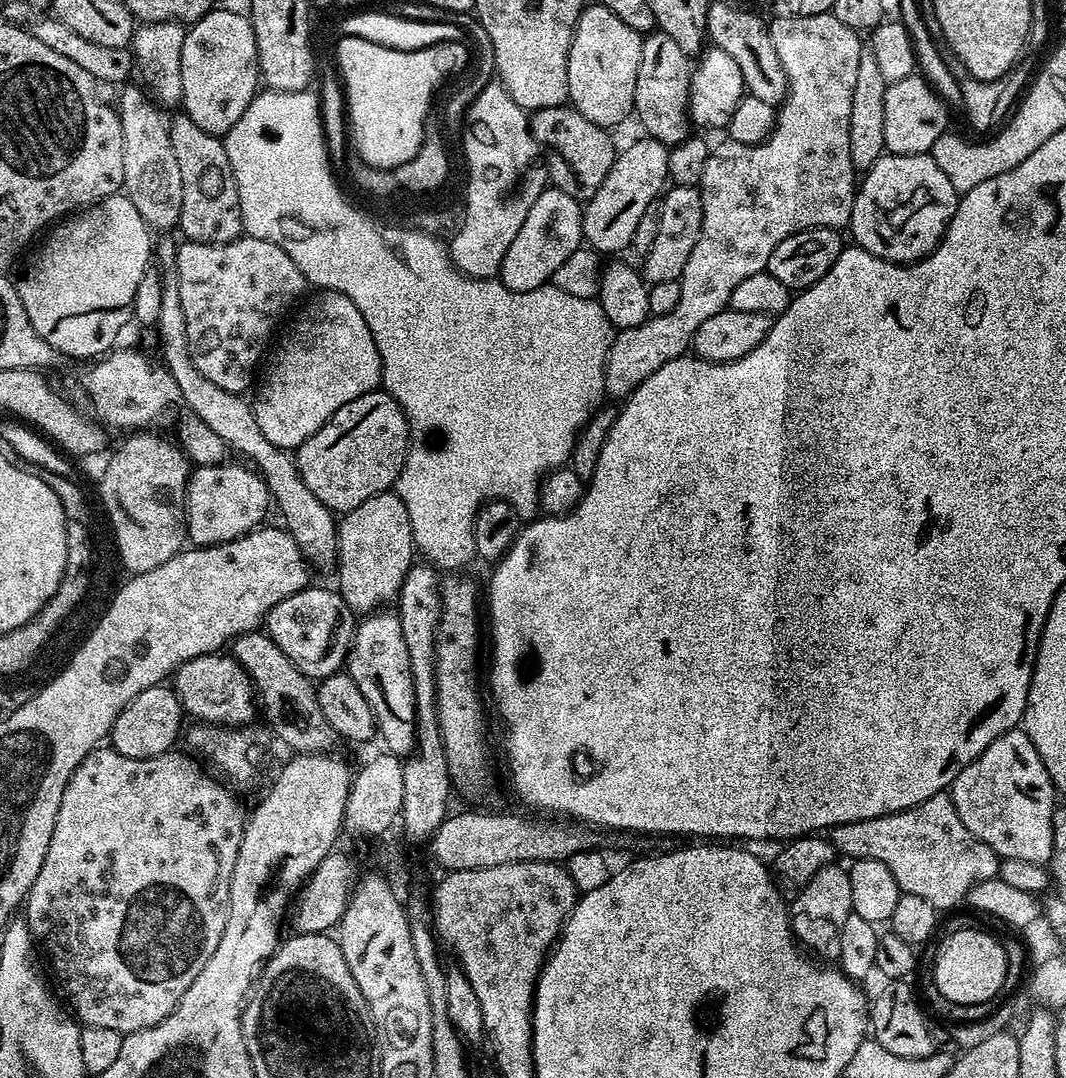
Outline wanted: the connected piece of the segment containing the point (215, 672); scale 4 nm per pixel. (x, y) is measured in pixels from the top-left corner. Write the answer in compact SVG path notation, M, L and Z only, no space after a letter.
M213 654L199 656L190 662L181 664L174 673L174 691L180 699L180 704L193 721L205 724L215 724L226 728L243 728L251 725L251 720L258 716L258 697L256 689L252 686L252 680L246 674L246 670L228 654Z

